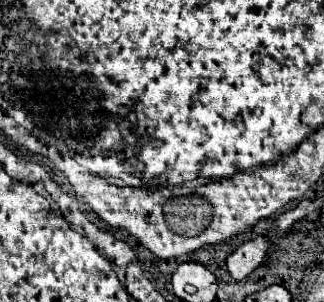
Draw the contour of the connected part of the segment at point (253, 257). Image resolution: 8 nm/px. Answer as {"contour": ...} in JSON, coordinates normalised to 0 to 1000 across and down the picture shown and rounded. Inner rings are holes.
{"contour":[[[793,785],[744,818],[731,818],[707,851],[701,851],[701,897],[725,930],[750,930],[762,911],[775,911],[812,864],[818,838],[830,825],[824,785]]]}

